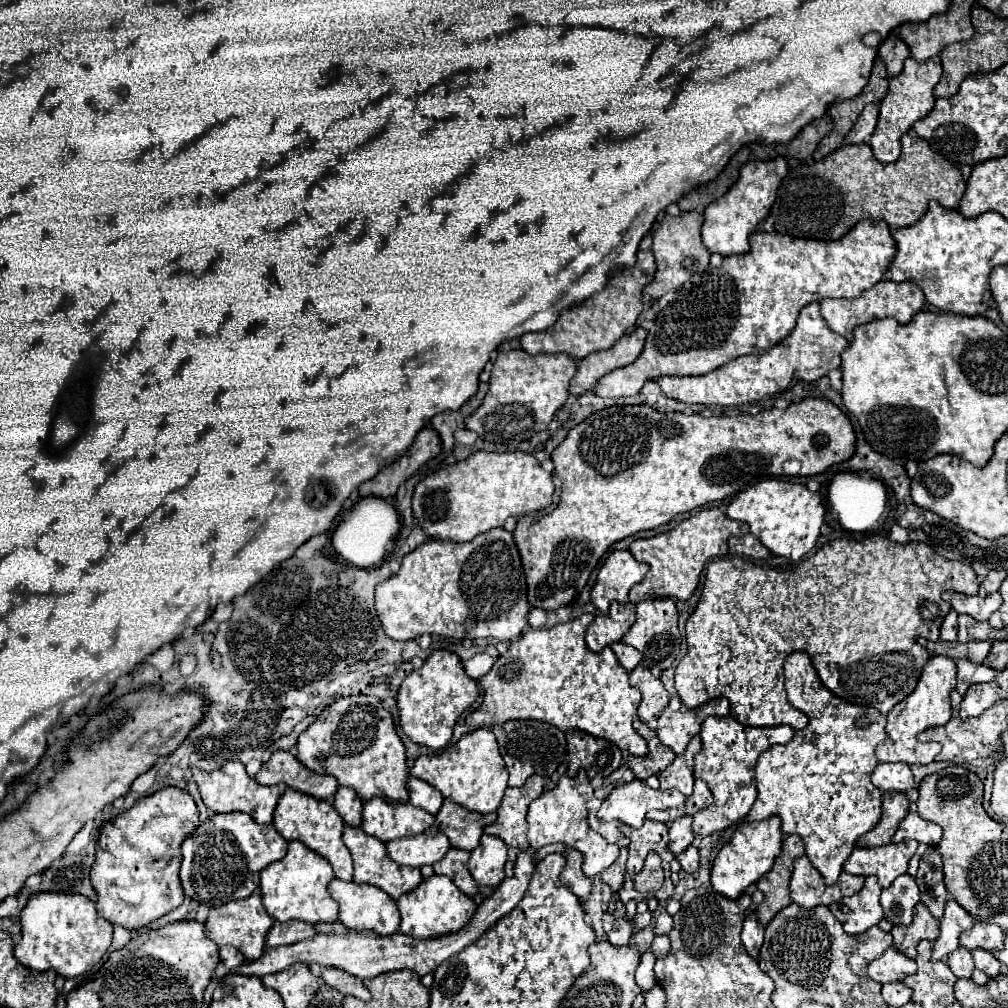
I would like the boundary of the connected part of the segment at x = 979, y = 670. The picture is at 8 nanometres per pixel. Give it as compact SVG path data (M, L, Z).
M957 660L957 692L965 696L971 684L989 682L995 678L993 668L985 664L973 664L971 660Z

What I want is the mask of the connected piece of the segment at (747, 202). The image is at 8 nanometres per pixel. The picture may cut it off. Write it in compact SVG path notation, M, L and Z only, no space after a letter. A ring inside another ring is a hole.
M777 156L773 160L749 160L741 168L739 180L727 190L727 194L705 208L705 222L701 228L705 246L711 252L723 256L749 252L749 236L755 232L757 224L769 216L769 210L775 204L777 188L781 186L785 174L787 174L787 160L783 156Z

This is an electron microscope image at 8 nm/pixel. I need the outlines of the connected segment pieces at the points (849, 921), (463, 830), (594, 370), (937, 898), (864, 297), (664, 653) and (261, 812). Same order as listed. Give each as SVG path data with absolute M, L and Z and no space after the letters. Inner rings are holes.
M867 876L865 886L861 888L859 894L831 904L829 910L843 924L843 930L855 936L877 926L879 920L883 918L879 894L881 894L881 886L877 884L877 878Z
M445 800L429 832L443 832L453 848L471 852L473 848L477 848L483 828L491 822L491 818L491 814L473 812L461 804Z
M635 328L635 332L621 336L609 350L593 352L587 358L583 358L577 366L577 374L571 380L569 392L579 396L587 390L593 390L599 378L635 362L643 352L645 338L647 338L647 330Z
M929 848L921 856L915 882L921 892L921 902L925 902L925 906L935 918L941 918L945 904L949 900L949 894L943 884L943 864L941 864L941 856L937 848Z
M885 280L885 282L879 282L875 284L871 290L865 290L861 296L853 298L853 300L821 300L821 316L827 320L829 328L837 334L841 334L843 338L847 338L851 342L851 334L857 326L861 324L867 324L871 320L877 320L877 318L887 318L887 316L893 316L897 318L901 324L909 324L911 318L923 308L925 304L925 296L921 292L921 288L913 282L891 282L891 280Z
M649 598L645 602L635 604L635 612L637 612L637 622L629 628L629 632L621 638L621 642L637 648L643 654L641 664L647 666L649 670L667 670L673 660L679 654L681 648L681 634L677 628L677 608L675 602L669 598Z
M229 762L225 768L213 770L213 772L203 772L203 770L193 770L193 780L199 786L201 798L205 802L205 806L215 812L215 814L223 814L223 812L245 812L249 814L257 824L269 824L273 818L273 810L277 800L281 798L281 794L285 792L285 784L275 784L275 786L261 786L257 784L253 778L247 776L245 766L241 762Z

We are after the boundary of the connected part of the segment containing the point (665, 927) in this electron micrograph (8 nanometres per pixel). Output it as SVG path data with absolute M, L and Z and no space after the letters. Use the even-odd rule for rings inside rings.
M661 912L655 922L653 922L653 930L655 930L655 936L663 936L663 934L669 934L673 928L673 920L667 912Z

